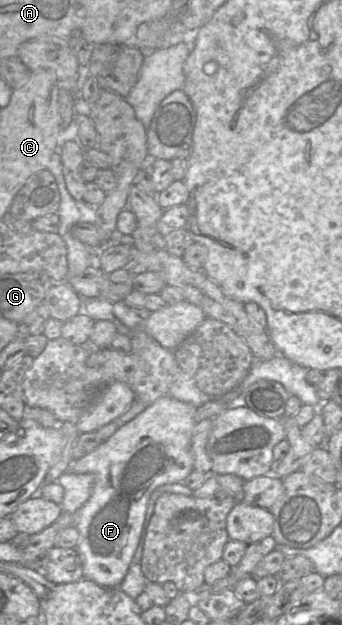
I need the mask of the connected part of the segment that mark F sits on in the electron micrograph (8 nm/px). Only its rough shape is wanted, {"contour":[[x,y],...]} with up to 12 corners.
{"contour":[[161,397],[68,469],[84,578],[119,587],[152,493],[194,470],[197,408]]}

